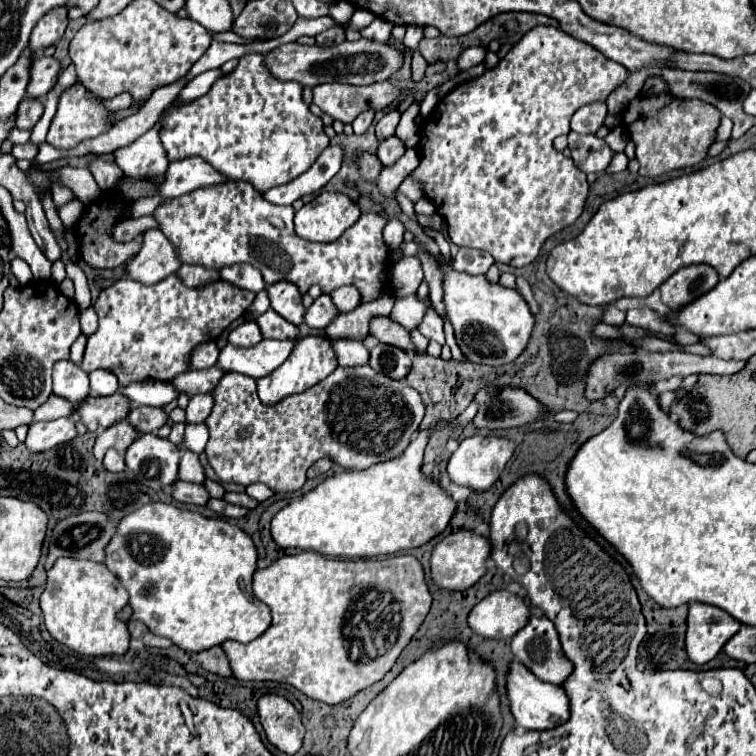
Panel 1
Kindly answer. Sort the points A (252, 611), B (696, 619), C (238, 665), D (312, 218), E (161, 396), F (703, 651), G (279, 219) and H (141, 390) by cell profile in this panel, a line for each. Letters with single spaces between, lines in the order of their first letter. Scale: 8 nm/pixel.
A
B F
C
D
E H
G

